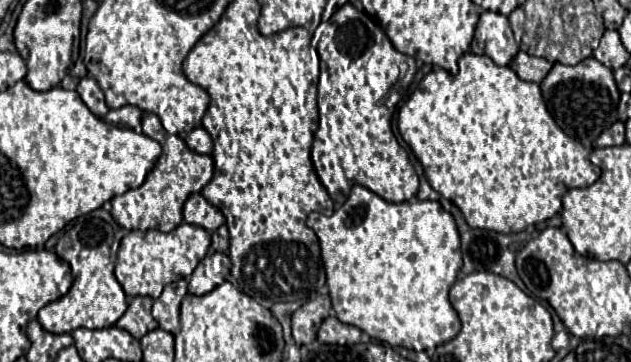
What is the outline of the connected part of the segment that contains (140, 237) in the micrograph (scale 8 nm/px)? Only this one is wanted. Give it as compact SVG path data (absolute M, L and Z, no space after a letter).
M181 223L169 233L161 233L157 229L131 231L121 239L121 247L115 261L115 277L127 295L149 295L157 299L167 283L189 279L193 269L205 257L209 245L209 233L203 231L203 227L191 227L189 223Z

